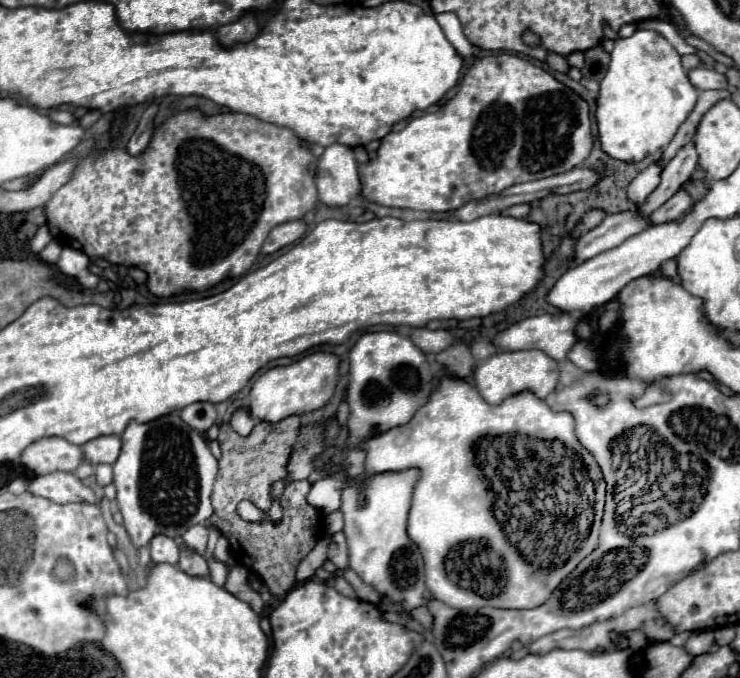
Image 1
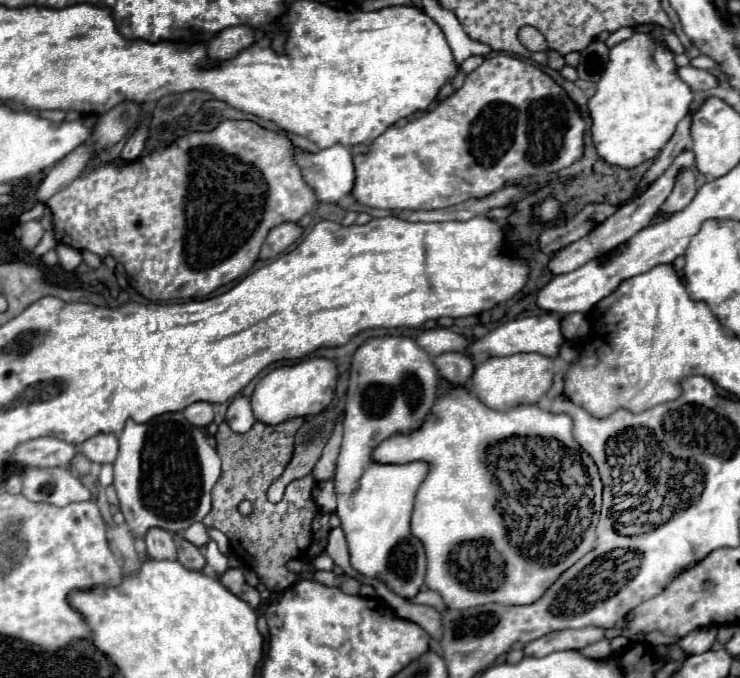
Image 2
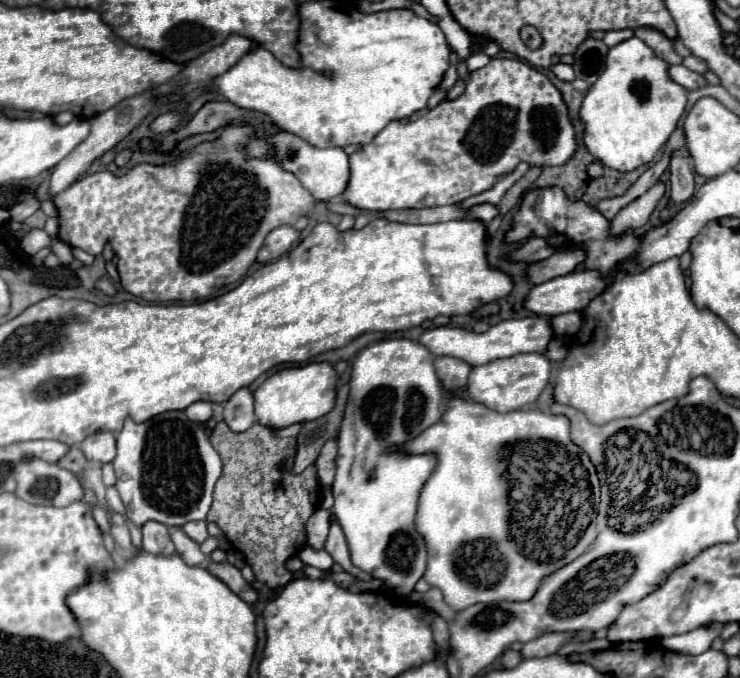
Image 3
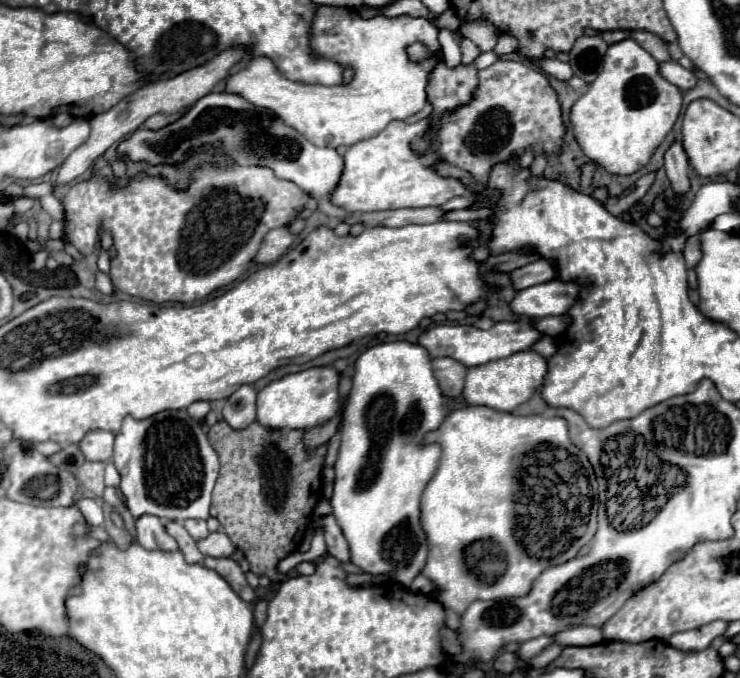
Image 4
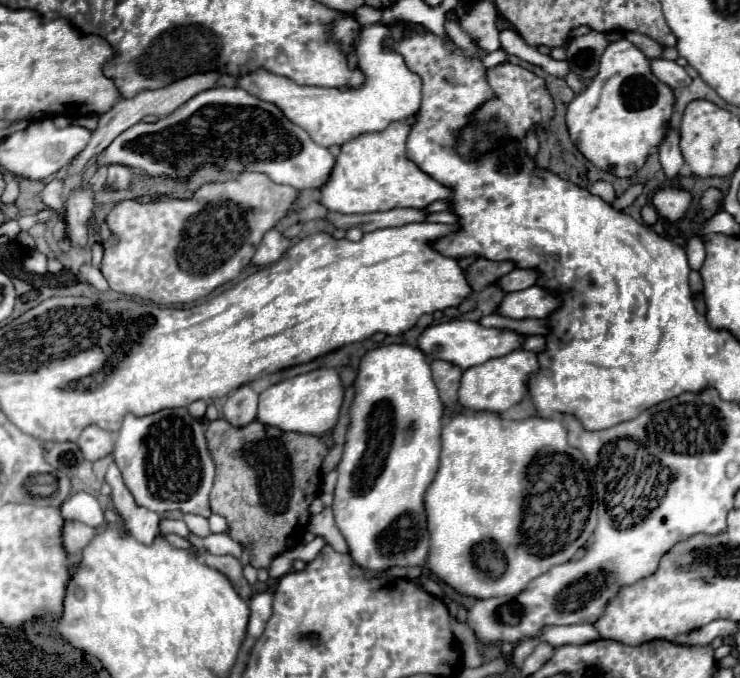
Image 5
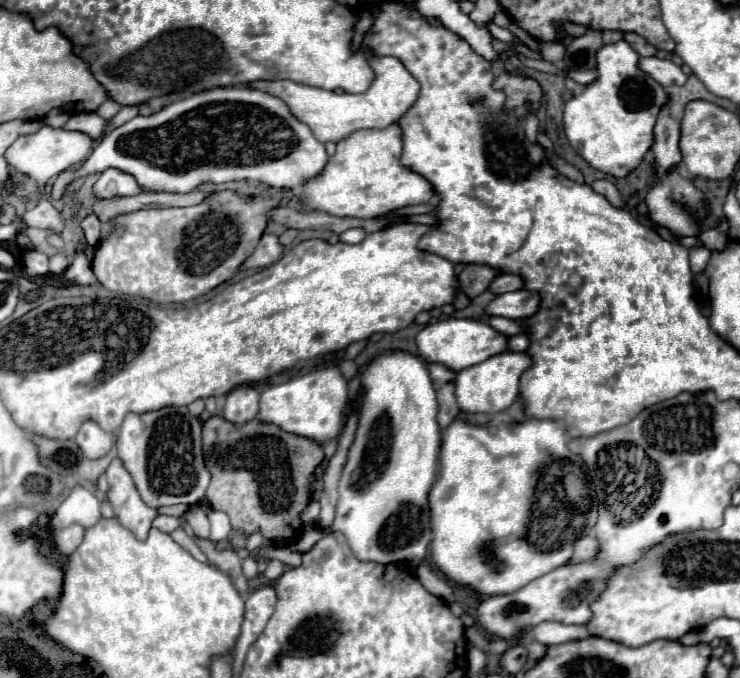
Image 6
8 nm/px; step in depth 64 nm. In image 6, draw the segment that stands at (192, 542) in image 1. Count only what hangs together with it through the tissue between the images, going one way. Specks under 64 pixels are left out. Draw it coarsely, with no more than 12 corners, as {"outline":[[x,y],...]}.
{"outline":[[202,506],[188,510],[188,522],[198,538],[210,536],[208,516]]}

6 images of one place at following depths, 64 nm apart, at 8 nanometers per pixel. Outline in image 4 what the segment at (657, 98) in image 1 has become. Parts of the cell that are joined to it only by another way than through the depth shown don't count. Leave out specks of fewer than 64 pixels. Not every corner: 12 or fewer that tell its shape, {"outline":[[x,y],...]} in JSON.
{"outline":[[626,38],[570,110],[610,174],[650,162],[682,92]]}

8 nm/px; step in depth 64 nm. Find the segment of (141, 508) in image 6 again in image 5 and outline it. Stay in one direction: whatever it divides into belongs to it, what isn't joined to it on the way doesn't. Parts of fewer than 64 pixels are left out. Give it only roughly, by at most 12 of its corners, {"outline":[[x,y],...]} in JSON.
{"outline":[[112,462],[106,482],[126,530],[142,544],[160,534],[160,514],[138,508]]}

